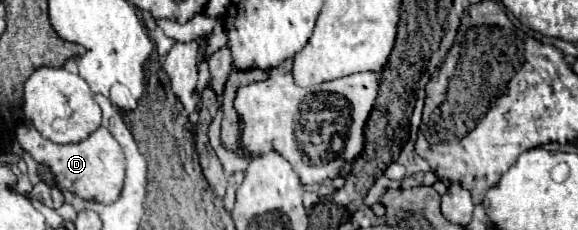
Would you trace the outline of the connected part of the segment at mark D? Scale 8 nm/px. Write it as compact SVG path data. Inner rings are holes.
M22 122L16 128L16 140L36 162L42 162L50 168L56 186L60 190L68 190L84 200L96 200L100 204L112 204L114 200L118 200L124 182L126 164L124 164L124 152L120 144L106 128L98 128L78 144L60 146L42 138L40 132L30 122Z

